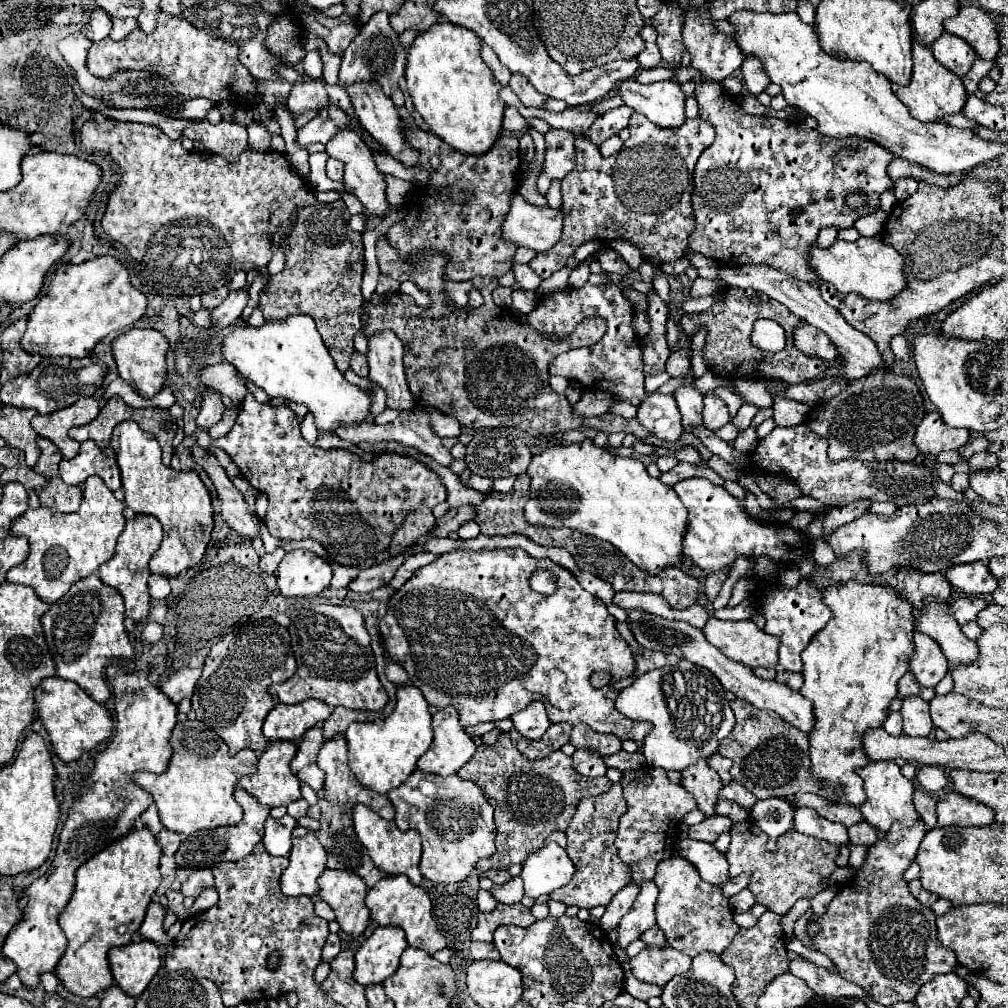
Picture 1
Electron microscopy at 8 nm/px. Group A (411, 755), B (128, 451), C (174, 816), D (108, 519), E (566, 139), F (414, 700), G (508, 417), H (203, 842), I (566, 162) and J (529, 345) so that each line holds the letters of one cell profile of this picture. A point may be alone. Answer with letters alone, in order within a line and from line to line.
A F
B
C
D
E I
G J
H

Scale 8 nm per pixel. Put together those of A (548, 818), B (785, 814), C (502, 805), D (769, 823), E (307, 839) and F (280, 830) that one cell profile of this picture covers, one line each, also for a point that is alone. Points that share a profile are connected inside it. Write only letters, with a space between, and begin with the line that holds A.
A C
B D
E
F

